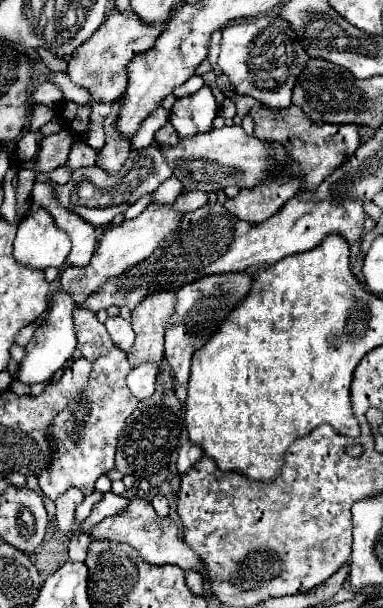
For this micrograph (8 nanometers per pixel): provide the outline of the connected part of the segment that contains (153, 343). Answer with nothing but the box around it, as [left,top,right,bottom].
[128,292,174,366]

